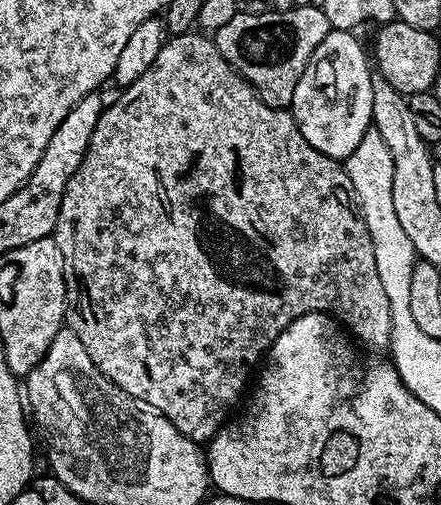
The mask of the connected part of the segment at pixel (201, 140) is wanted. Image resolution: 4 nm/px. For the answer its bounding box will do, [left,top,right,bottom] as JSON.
[52,32,392,444]

